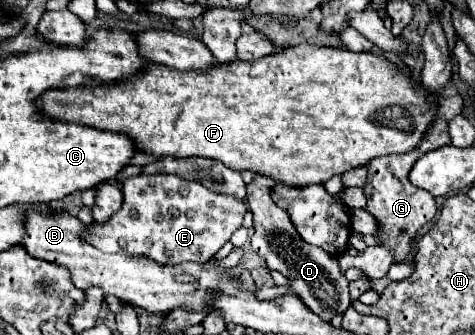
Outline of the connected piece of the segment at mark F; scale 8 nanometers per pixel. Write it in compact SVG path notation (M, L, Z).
M314 44L286 48L256 62L216 64L206 72L180 72L162 64L150 64L144 74L116 86L48 90L38 100L38 106L56 120L128 134L138 150L146 154L204 156L220 160L232 170L250 170L288 186L322 184L336 174L366 166L378 156L410 152L420 144L436 118L436 96L412 80L396 62L372 52L320 48Z

